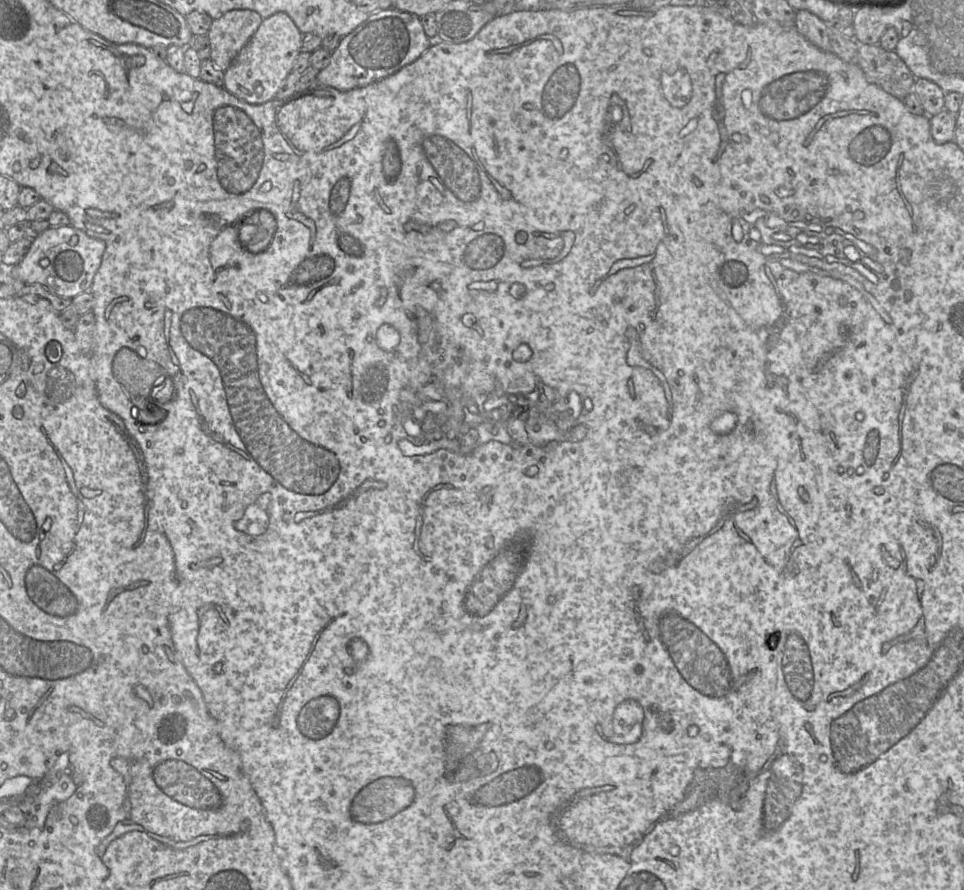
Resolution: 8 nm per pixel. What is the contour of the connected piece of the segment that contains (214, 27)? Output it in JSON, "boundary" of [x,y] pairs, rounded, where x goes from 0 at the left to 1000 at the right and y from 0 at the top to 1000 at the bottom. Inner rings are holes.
{"boundary":[[[258,10],[240,11],[222,21],[215,38],[222,73],[234,80],[272,24],[266,12]]]}

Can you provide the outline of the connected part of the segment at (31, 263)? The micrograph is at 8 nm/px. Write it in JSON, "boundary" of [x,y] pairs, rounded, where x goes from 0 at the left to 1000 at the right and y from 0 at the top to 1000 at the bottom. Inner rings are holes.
{"boundary":[[[76,254],[51,255],[33,271],[21,296],[11,300],[11,309],[27,320],[43,319],[58,333],[75,336],[93,326],[109,279],[106,270],[94,267]]]}

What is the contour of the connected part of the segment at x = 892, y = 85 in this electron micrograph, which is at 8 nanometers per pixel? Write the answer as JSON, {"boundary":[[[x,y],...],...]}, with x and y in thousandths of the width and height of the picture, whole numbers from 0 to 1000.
{"boundary":[[[890,48],[890,60],[890,73],[901,92],[935,112],[948,103],[951,88],[928,56],[918,56],[912,49]]]}

